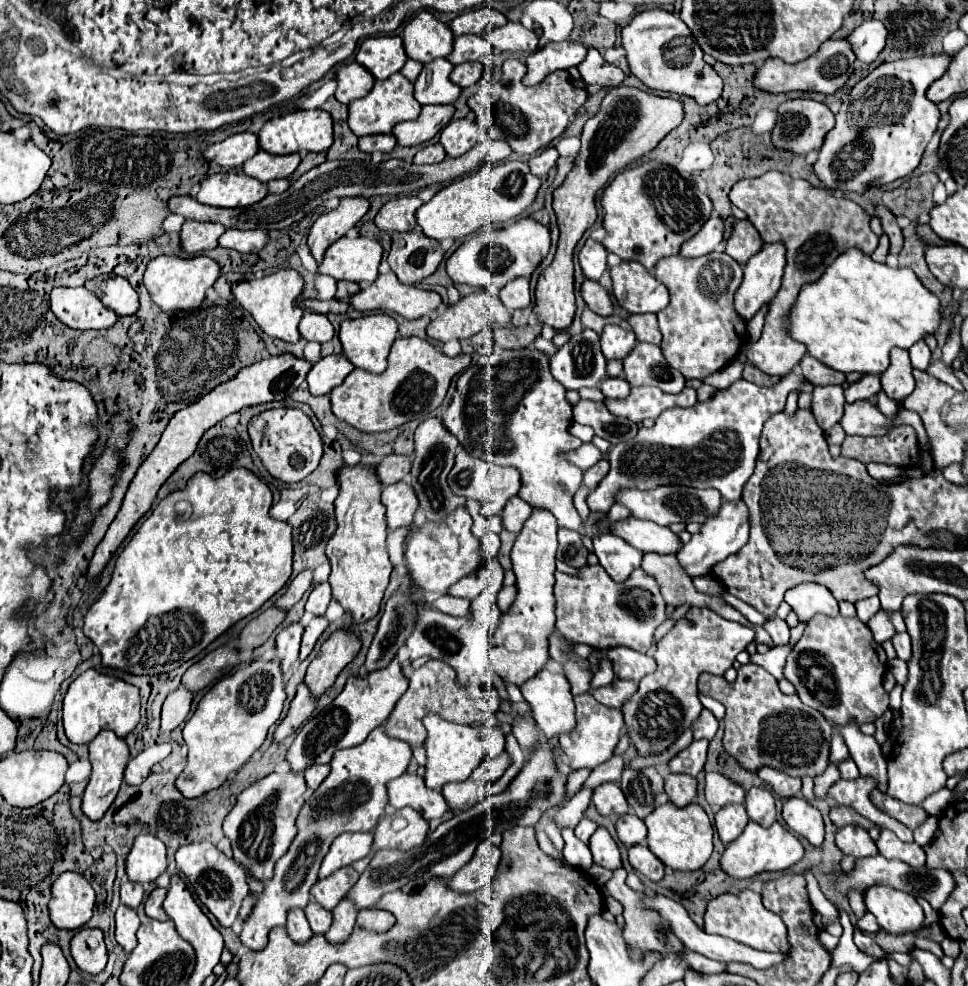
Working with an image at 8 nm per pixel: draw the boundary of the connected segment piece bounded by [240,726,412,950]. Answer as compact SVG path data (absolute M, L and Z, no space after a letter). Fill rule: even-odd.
M374 728L368 738L352 748L338 750L330 762L330 774L302 806L296 828L298 834L292 840L288 852L276 862L274 876L264 882L264 890L256 900L252 912L242 924L240 940L250 950L262 950L268 944L268 934L276 926L286 924L290 908L304 908L310 900L310 888L318 880L318 868L326 856L330 844L342 832L372 832L378 818L388 804L386 784L402 776L410 764L412 748L408 742L388 738L384 728Z

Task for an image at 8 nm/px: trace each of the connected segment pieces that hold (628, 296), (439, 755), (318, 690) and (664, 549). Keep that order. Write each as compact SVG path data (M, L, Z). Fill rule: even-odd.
M620 262L610 268L612 290L618 304L630 314L660 312L668 304L668 290L642 264Z
M426 716L424 726L428 732L426 738L426 786L432 790L440 790L448 782L464 782L472 774L478 764L488 758L488 756L500 756L504 752L504 734L492 726L492 724L482 724L482 726L458 726L454 722L448 722L440 716Z
M344 630L334 632L322 646L318 656L310 662L306 670L304 684L316 698L320 698L342 672L342 668L358 654L360 640Z
M626 518L612 526L612 532L624 538L630 546L642 552L656 552L656 554L678 554L684 546L678 534L674 534L666 526L658 526L646 520Z

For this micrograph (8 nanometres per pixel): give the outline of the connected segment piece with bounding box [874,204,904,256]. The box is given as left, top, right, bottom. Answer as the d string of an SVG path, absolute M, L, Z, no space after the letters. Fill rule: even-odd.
M874 204L874 214L880 218L882 228L884 228L884 234L890 240L890 254L892 256L898 256L900 250L902 250L904 240L896 216L884 204Z

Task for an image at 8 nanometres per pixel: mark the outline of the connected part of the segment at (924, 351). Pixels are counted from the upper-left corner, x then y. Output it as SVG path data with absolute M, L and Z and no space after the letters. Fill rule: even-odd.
M918 340L912 348L910 348L910 360L912 360L912 366L918 368L918 370L926 370L928 362L930 362L930 348L924 340Z

